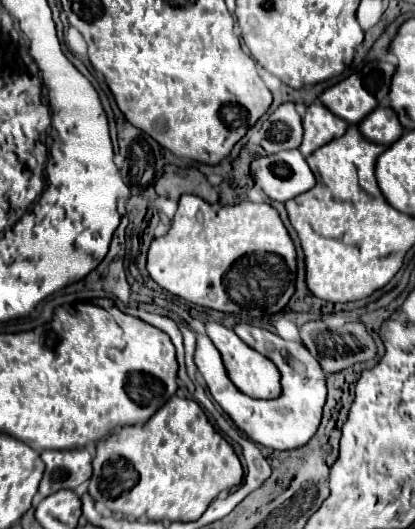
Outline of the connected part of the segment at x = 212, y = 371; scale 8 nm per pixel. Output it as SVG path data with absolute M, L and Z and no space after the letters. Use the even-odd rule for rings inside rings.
M240 323L234 327L234 333L252 349L260 351L264 357L268 357L280 371L282 379L282 393L276 399L252 399L236 389L236 385L230 381L220 353L216 353L214 343L208 337L198 337L196 345L196 367L202 373L208 391L218 401L218 405L230 415L230 419L258 445L288 451L302 447L310 441L310 437L316 433L320 419L322 419L322 407L326 403L326 381L324 373L320 369L320 363L310 355L310 351L300 341L284 341L278 335Z

